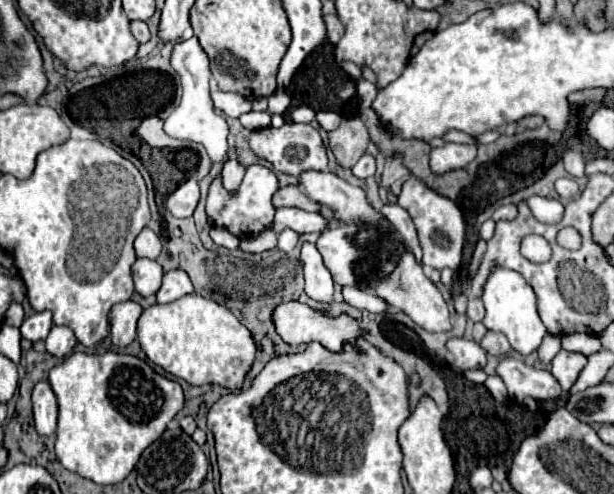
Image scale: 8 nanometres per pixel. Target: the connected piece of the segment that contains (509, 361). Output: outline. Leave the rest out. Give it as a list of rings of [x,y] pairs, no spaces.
[[[500,357],[496,375],[504,381],[510,397],[516,401],[522,401],[526,397],[532,397],[536,401],[552,401],[562,393],[560,383],[550,371],[530,367],[514,357]]]

